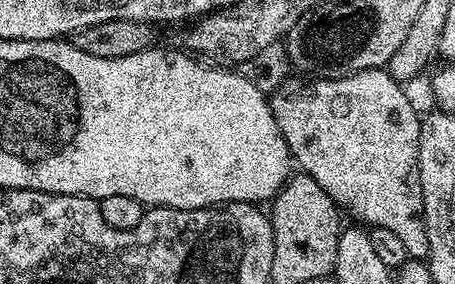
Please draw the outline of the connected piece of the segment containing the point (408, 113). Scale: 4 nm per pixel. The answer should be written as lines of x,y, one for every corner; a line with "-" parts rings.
381,67
366,68
363,71
352,72
351,75
340,76
338,78
291,78
269,96
270,108
272,109
272,117
276,117
276,125
280,129
280,133
284,137
284,141
288,145
293,162
298,163
305,174
311,175
316,181
316,185
320,185
320,189
324,189
324,193
328,193
328,197
332,197
332,201
343,212
346,211
351,215
351,220
357,221
359,224
365,225
367,228
388,229
391,233
396,233
400,237
401,244
404,245
407,256
411,259
425,260
429,256
428,249
428,233
426,232
426,222
424,221
424,213
422,212
422,190
420,189
420,173
418,172
418,154
420,153
420,129
422,128
422,119
418,111
414,108
412,100
406,96
407,89
401,82
391,77
386,69

